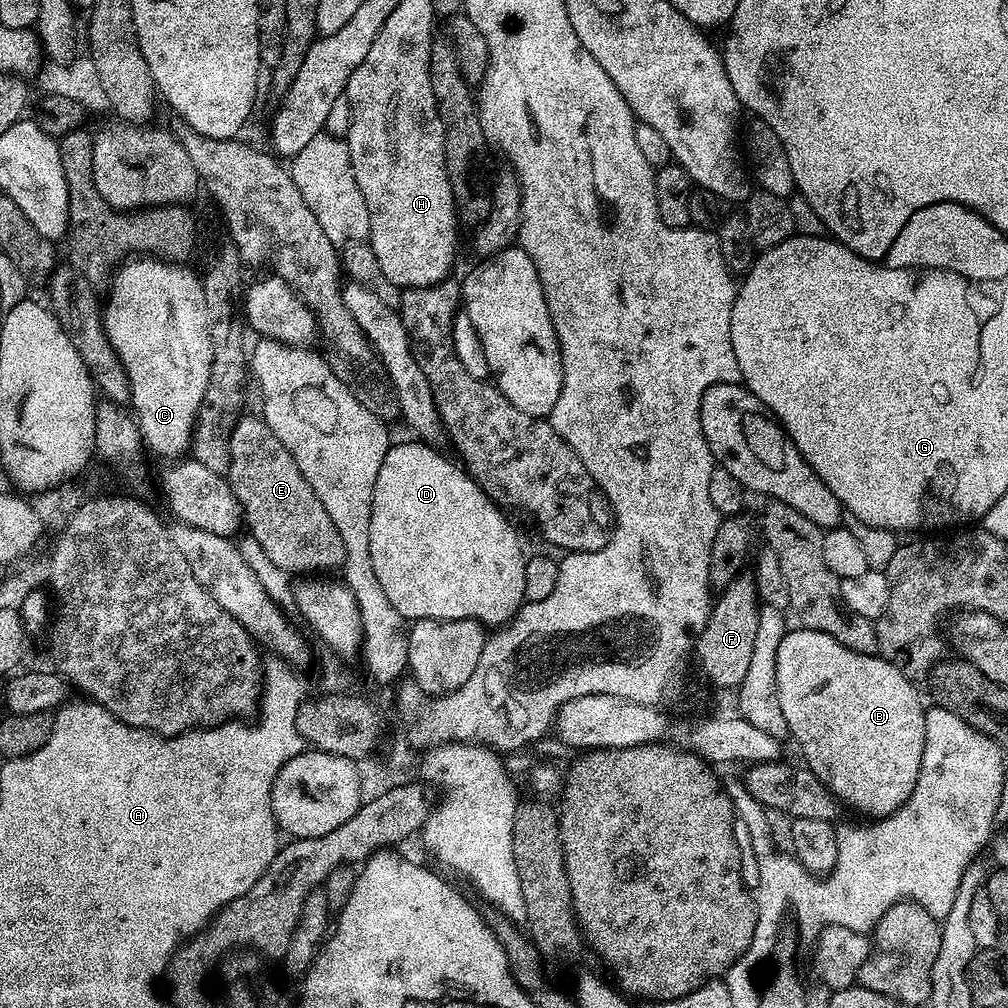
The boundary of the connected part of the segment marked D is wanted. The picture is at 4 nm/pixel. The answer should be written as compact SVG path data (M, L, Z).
M412 438L409 444L396 444L388 453L379 457L376 466L376 481L374 482L374 498L372 499L372 509L370 510L370 566L374 570L374 578L378 578L378 586L382 586L382 594L386 594L386 598L390 598L390 606L394 606L394 610L398 610L398 614L403 616L405 621L415 622L418 620L476 620L479 624L485 626L507 626L507 624L517 619L520 607L526 603L524 599L524 591L526 590L526 566L524 561L526 559L526 551L520 545L520 536L516 533L516 528L510 521L504 517L505 509L501 507L497 501L490 499L484 492L483 488L468 475L467 471L455 459L447 460L442 453L436 452L437 450L433 445L427 442L421 442L419 439Z

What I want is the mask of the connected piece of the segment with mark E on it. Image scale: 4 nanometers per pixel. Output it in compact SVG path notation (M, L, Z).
M248 414L241 415L240 419L236 421L235 428L231 434L231 461L228 463L228 470L226 473L226 479L228 484L232 488L232 493L235 496L235 500L240 503L241 517L246 528L249 528L249 535L261 550L266 558L269 558L271 564L283 570L292 576L300 576L303 574L318 574L321 572L330 572L326 570L332 570L334 568L339 569L345 560L345 546L342 543L342 536L338 534L337 527L334 526L334 522L331 521L330 516L326 513L326 508L322 506L322 502L318 501L318 496L314 494L313 487L306 482L305 476L300 470L298 470L297 463L294 462L293 456L286 446L278 440L278 436L274 434L271 428L265 423L263 417L259 415L248 416Z

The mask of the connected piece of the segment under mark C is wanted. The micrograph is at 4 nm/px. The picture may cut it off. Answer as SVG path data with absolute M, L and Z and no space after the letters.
M129 258L115 269L111 284L108 301L104 300L102 304L104 333L108 335L110 346L126 370L132 395L130 408L140 427L143 447L165 456L165 461L175 461L191 449L196 415L210 382L212 339L210 322L206 318L206 294L202 290L200 276L180 262Z

